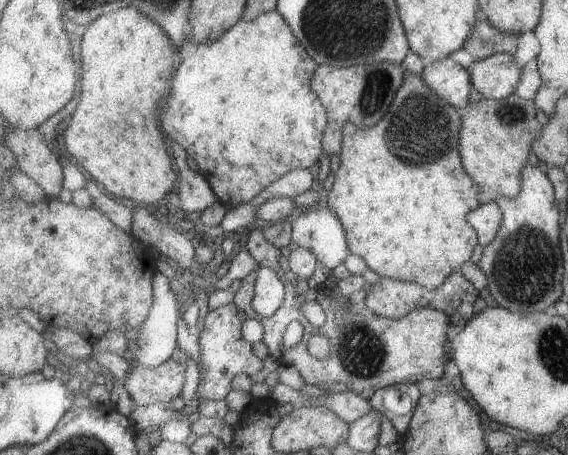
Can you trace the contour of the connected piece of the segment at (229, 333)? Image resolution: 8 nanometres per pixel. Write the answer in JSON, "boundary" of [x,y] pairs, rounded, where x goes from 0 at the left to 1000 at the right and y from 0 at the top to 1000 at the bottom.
{"boundary":[[[408,664],[371,681],[361,699],[361,719],[350,747],[356,767],[354,793],[361,804],[361,818],[356,820],[345,873],[336,884],[338,895],[347,888],[345,879],[386,881],[398,875],[401,862],[410,855],[408,837],[415,824],[444,826],[451,818],[461,818],[460,813],[465,809],[463,791],[447,778],[444,756],[428,736],[428,708],[419,690],[423,690],[421,673]]]}

